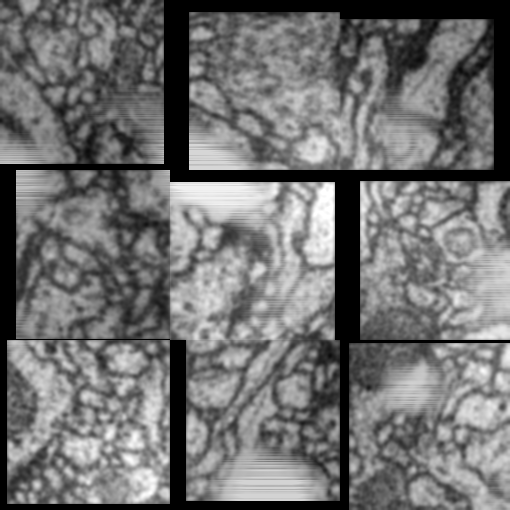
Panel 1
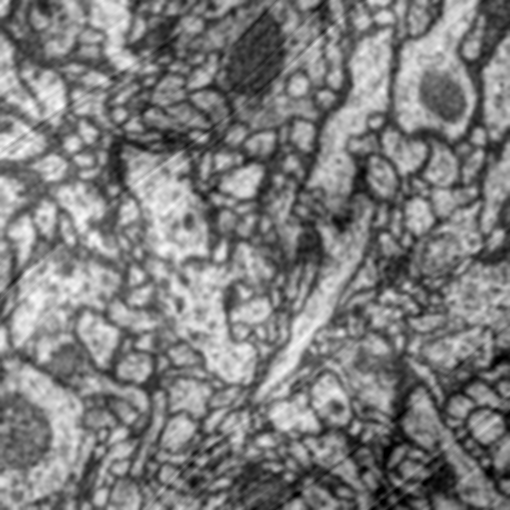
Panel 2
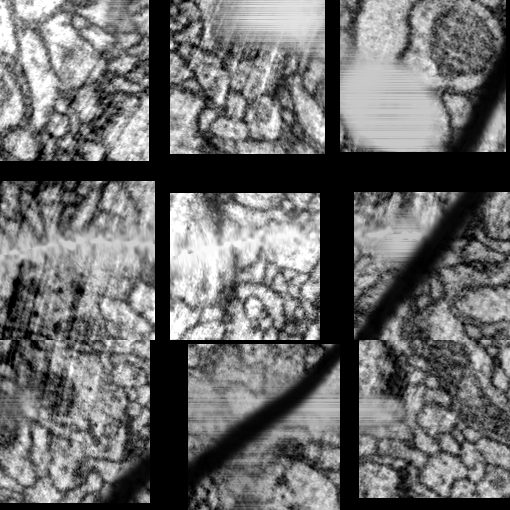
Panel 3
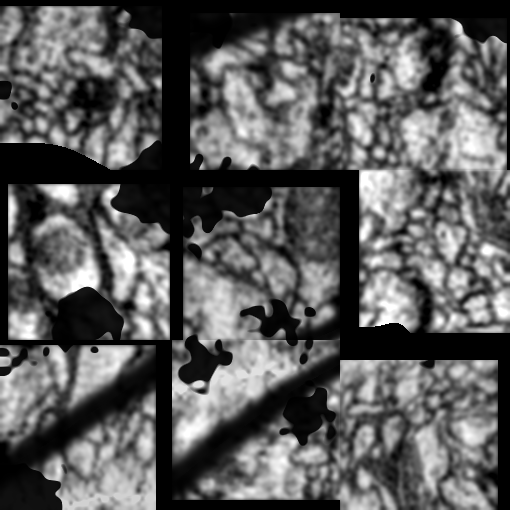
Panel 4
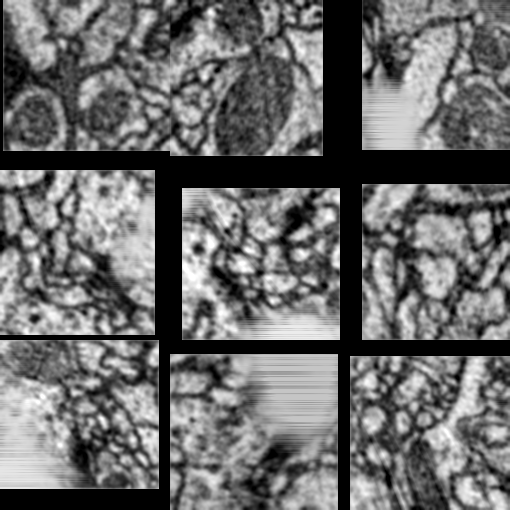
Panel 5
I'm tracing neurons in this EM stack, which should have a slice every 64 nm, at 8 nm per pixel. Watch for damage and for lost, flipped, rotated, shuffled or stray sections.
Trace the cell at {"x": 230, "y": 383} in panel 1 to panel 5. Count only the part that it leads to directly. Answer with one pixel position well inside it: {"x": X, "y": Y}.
{"x": 138, "y": 400}

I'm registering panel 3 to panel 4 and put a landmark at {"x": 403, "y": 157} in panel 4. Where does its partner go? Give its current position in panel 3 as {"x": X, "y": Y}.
{"x": 230, "y": 508}

